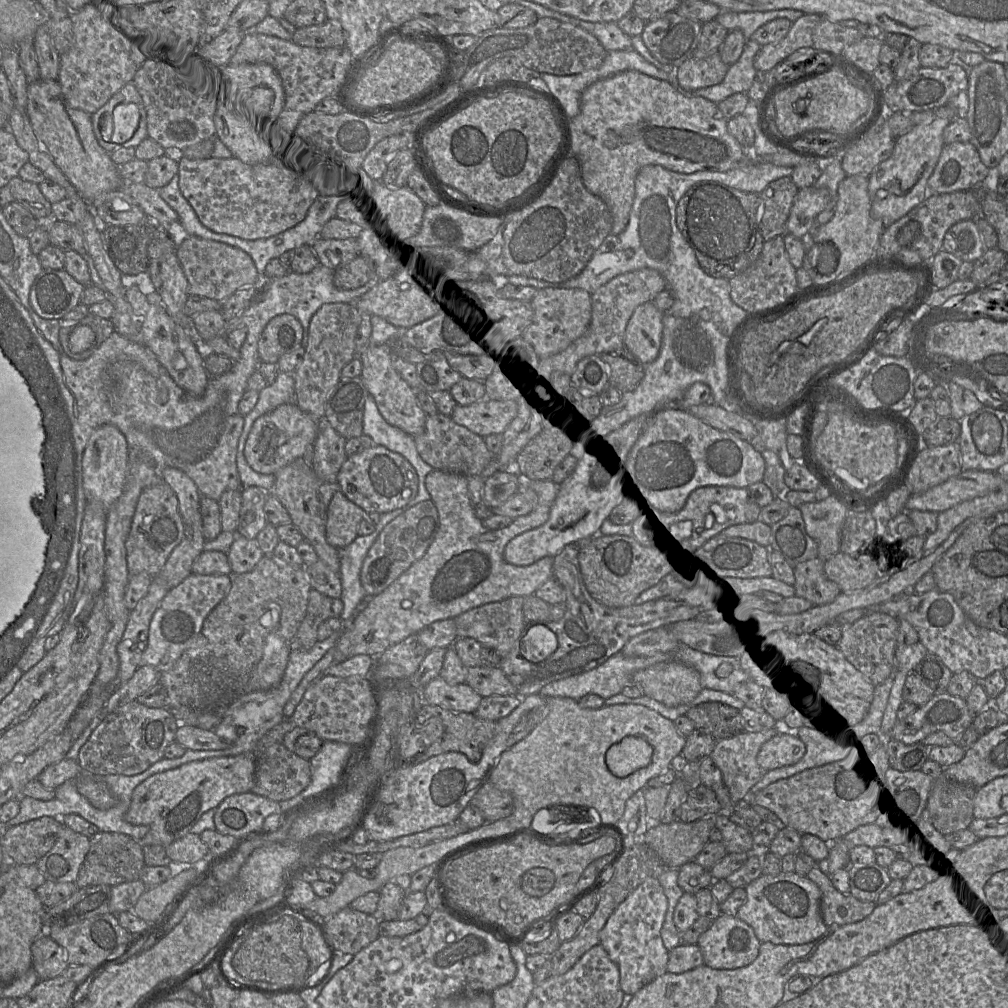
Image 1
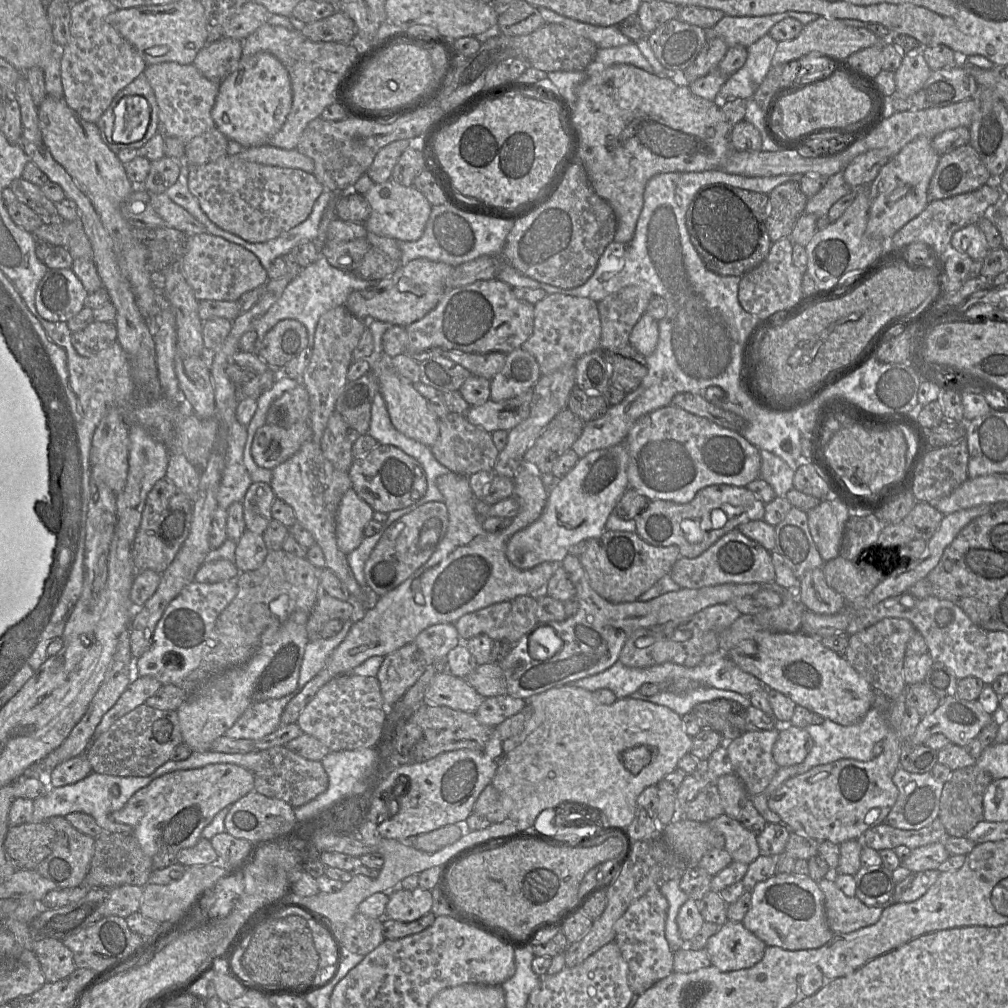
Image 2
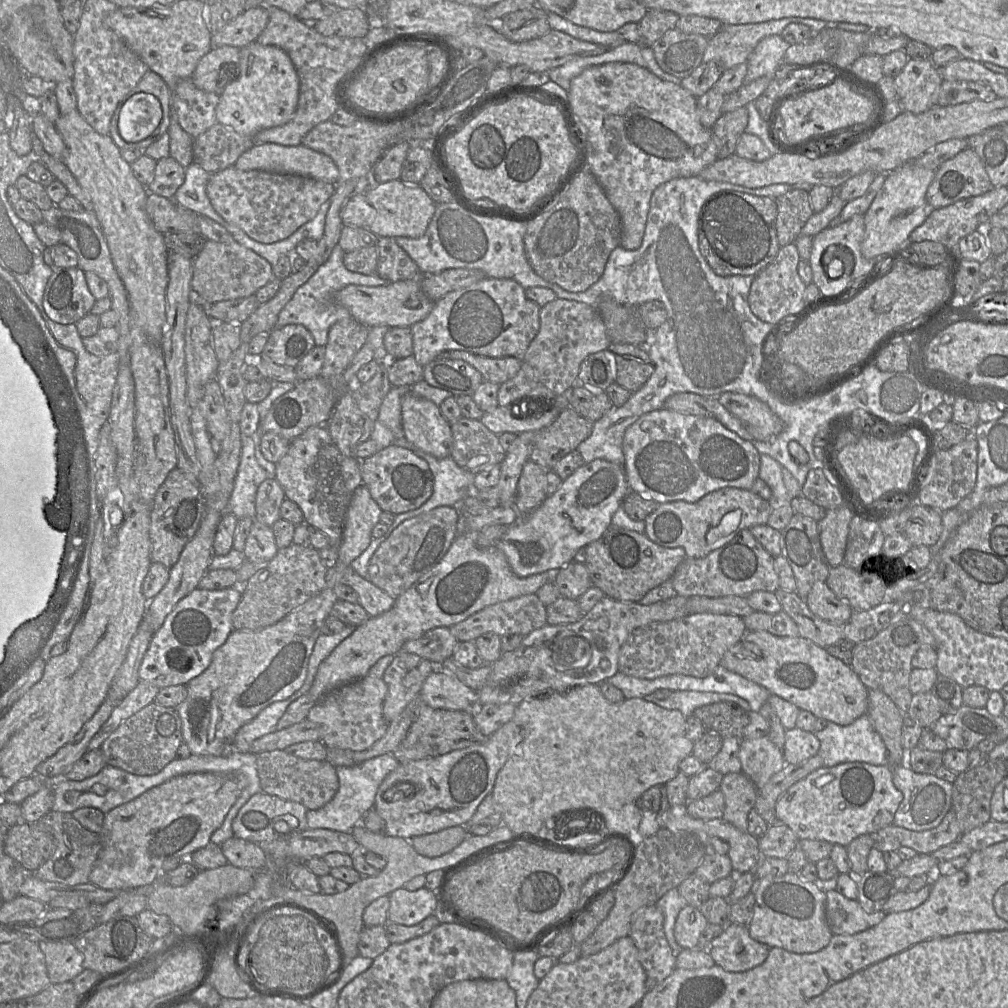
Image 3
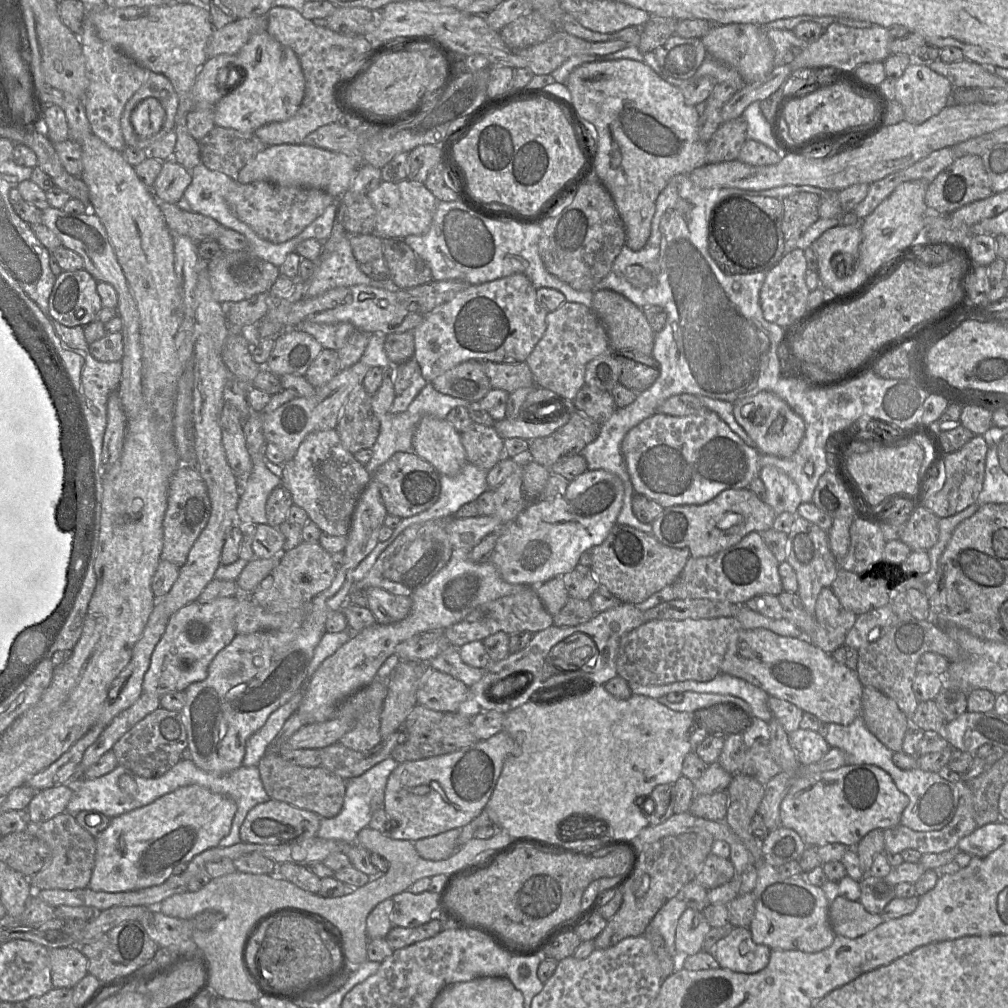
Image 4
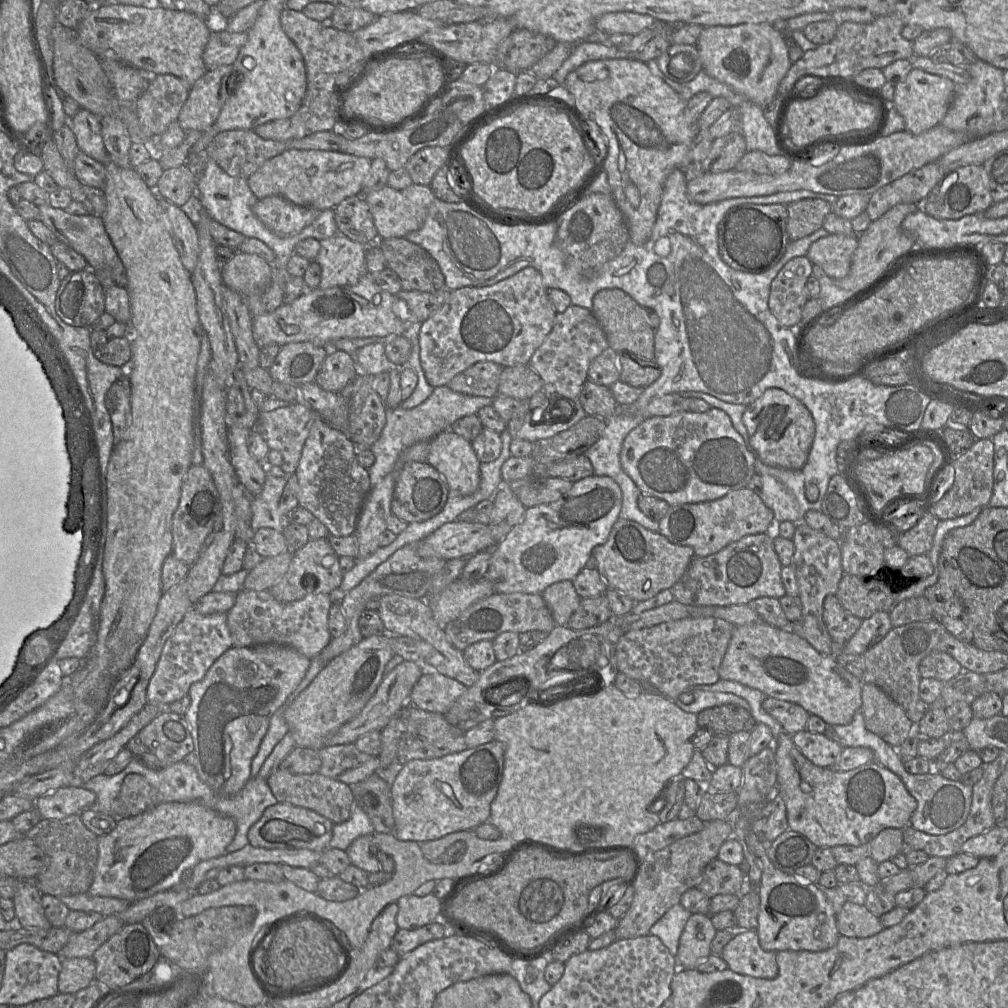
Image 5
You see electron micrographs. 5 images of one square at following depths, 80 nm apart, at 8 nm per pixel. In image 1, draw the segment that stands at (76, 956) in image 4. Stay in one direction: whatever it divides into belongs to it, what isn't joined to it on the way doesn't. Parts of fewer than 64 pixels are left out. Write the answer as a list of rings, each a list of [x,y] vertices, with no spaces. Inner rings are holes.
[[[41,935],[31,945],[32,968],[40,980],[61,976],[69,966],[65,949],[48,935]]]

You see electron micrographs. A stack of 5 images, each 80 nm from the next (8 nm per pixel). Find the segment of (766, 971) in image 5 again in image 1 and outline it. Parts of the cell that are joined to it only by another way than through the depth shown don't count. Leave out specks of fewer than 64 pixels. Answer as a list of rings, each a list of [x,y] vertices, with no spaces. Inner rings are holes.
[[[720,915],[710,928],[699,936],[697,945],[704,965],[715,969],[736,969],[751,964],[759,954],[761,942],[753,928],[737,916]]]

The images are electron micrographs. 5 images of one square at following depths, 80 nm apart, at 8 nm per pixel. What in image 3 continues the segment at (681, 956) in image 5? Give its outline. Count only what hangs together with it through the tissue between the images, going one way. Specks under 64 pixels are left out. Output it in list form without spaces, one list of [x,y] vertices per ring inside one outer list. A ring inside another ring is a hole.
[[[686,905],[676,918],[674,928],[676,942],[682,949],[695,948],[707,923],[708,921],[698,908]]]

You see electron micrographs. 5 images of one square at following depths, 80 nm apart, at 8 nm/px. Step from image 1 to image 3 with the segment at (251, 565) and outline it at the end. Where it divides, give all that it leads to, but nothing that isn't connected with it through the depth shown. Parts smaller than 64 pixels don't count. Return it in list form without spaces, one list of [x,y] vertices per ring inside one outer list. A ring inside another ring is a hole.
[[[254,522],[243,550],[247,561],[269,562],[277,551],[278,547],[271,527]]]

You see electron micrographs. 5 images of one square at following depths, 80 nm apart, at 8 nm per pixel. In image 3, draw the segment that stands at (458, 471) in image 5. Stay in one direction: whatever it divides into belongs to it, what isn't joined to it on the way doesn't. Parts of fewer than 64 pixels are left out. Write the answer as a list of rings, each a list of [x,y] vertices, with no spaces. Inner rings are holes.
[[[407,392],[401,400],[401,423],[405,437],[415,447],[439,459],[450,456],[450,423],[434,402]]]

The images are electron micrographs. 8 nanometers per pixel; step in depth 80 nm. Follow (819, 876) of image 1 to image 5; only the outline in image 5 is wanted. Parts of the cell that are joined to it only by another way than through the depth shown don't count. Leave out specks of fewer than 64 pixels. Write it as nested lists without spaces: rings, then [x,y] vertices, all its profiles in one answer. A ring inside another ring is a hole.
[[[849,901],[836,914],[838,933],[846,937],[866,938],[880,932],[884,927],[880,918],[872,914],[865,905]]]

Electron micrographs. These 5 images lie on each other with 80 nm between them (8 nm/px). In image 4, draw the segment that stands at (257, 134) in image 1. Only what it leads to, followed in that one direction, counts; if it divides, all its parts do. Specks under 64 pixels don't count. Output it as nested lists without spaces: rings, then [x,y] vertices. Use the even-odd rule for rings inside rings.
[[[264,31],[262,33],[254,35],[237,53],[237,59],[236,59],[236,65],[233,65],[233,70],[229,74],[230,81],[225,85],[225,88],[229,85],[234,84],[234,88],[227,90],[221,100],[216,104],[215,106],[215,126],[221,126],[221,127],[227,127],[227,128],[233,128],[241,132],[254,132],[259,127],[264,126],[266,124],[272,123],[272,122],[282,122],[290,117],[292,117],[297,110],[299,109],[302,100],[304,98],[305,94],[305,79],[304,74],[299,62],[299,59],[296,55],[296,53],[288,46],[285,46],[278,42],[276,39],[274,39],[267,31]]]

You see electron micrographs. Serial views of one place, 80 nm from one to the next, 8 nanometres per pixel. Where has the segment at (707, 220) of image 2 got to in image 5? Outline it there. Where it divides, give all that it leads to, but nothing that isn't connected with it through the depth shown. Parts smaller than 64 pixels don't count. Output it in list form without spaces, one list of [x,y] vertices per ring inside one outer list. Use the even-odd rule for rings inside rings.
[[[742,204],[723,216],[718,225],[717,242],[723,262],[747,273],[764,273],[783,257],[790,238],[787,233],[788,209],[784,204]]]

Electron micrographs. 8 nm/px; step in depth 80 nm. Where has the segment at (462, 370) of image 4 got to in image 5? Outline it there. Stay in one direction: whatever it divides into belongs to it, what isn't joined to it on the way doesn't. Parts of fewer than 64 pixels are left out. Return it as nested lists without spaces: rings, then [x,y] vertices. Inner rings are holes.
[[[491,361],[477,362],[454,376],[447,387],[465,395],[493,398],[498,394],[502,370],[502,365]]]

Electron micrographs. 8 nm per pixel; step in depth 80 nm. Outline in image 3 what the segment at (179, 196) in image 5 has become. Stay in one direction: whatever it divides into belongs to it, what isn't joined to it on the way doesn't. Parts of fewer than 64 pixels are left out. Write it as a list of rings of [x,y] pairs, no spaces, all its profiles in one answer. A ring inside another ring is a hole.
[[[166,157],[157,161],[155,174],[146,187],[149,193],[173,200],[185,180],[185,168],[175,159]]]

